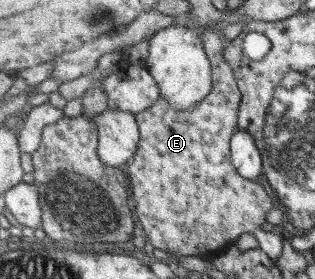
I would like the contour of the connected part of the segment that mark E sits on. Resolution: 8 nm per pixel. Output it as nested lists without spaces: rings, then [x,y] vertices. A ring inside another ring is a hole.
[[[218,27],[202,30],[202,37],[205,41],[206,52],[213,64],[214,81],[212,94],[210,94],[208,98],[205,98],[205,101],[200,101],[198,105],[194,105],[194,109],[184,110],[176,109],[176,107],[174,107],[167,98],[160,97],[159,100],[154,103],[152,108],[139,112],[136,115],[141,132],[140,146],[138,151],[136,151],[136,155],[134,155],[134,158],[126,167],[130,173],[131,189],[134,190],[134,200],[136,202],[135,212],[138,213],[138,224],[143,229],[143,233],[146,237],[148,237],[148,242],[150,242],[155,248],[168,250],[174,258],[180,258],[180,256],[197,256],[202,258],[205,258],[206,256],[211,257],[214,254],[225,252],[225,250],[230,247],[231,243],[242,237],[244,234],[254,234],[258,237],[260,246],[266,251],[266,254],[269,254],[270,258],[276,260],[280,258],[280,256],[282,256],[282,252],[284,252],[282,238],[280,238],[278,234],[264,232],[266,216],[268,216],[268,212],[275,207],[274,198],[268,194],[268,190],[266,190],[266,186],[264,186],[264,184],[259,184],[256,179],[248,179],[238,173],[238,169],[234,166],[231,154],[232,137],[238,131],[238,118],[243,101],[243,95],[241,88],[239,87],[236,71],[224,57],[225,48],[230,42],[228,41],[228,38],[226,38],[226,34],[224,34],[221,28]]]

